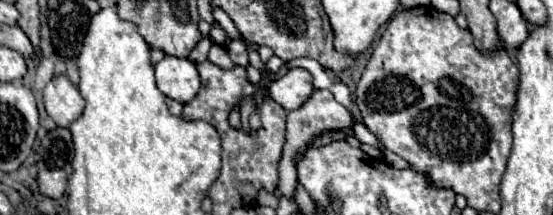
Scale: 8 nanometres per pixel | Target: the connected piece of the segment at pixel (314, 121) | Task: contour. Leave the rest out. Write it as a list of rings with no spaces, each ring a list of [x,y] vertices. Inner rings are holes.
[[[316,89],[314,95],[312,95],[300,109],[288,113],[286,123],[288,123],[288,129],[286,129],[286,145],[284,145],[282,159],[280,159],[280,167],[278,167],[278,171],[280,171],[280,183],[278,183],[278,187],[280,187],[282,195],[292,197],[294,187],[296,187],[296,179],[298,179],[298,175],[296,175],[296,161],[298,161],[296,153],[298,153],[298,151],[306,151],[310,139],[312,139],[316,133],[320,133],[320,131],[324,131],[324,129],[350,127],[354,121],[352,121],[352,115],[348,113],[348,109],[346,109],[344,105],[340,105],[328,89]]]

